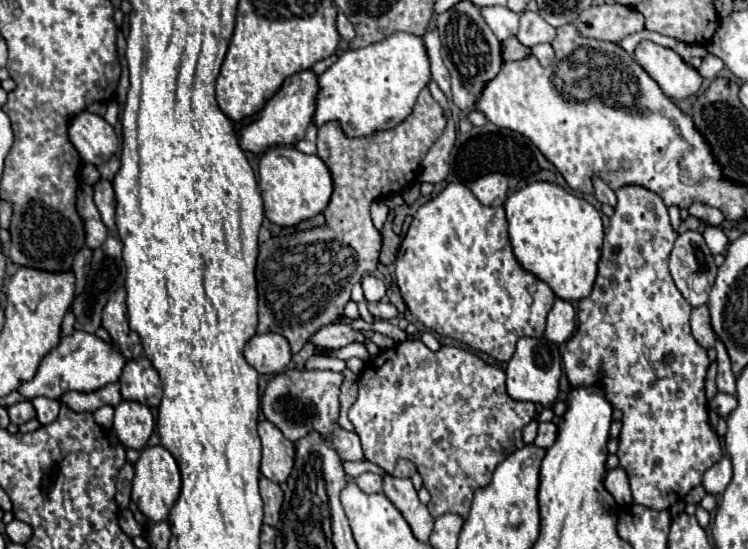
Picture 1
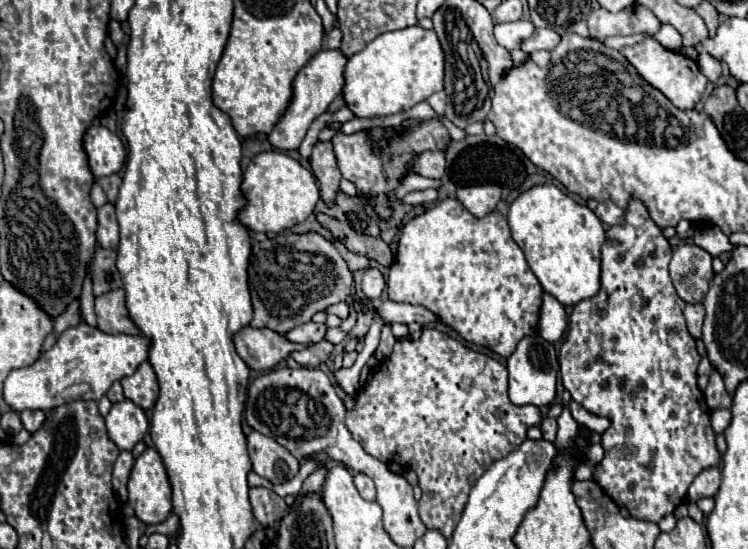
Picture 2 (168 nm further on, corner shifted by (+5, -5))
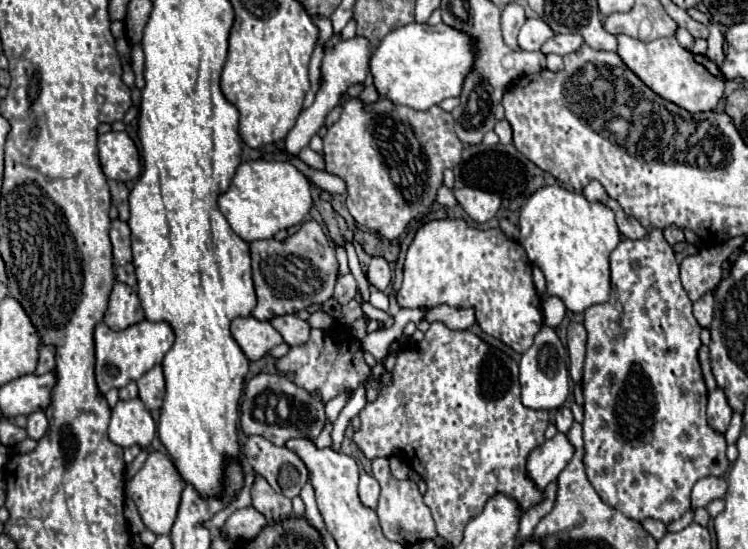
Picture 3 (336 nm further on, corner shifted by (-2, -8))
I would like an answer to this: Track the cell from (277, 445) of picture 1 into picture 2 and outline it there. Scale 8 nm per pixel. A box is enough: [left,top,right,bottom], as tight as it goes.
[247,431,299,485]

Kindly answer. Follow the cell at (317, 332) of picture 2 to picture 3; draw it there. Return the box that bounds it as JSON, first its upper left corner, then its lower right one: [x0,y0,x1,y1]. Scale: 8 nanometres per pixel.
[270,316,310,346]

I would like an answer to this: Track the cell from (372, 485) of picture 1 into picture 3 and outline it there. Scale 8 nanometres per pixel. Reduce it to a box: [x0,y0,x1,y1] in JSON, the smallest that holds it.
[358,474,380,508]

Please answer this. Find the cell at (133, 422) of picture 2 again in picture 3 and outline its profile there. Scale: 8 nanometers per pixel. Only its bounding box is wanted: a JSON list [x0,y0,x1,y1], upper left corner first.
[108,398,156,448]

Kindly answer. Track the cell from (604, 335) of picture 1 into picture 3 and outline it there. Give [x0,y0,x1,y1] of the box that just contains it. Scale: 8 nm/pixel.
[582,228,730,524]

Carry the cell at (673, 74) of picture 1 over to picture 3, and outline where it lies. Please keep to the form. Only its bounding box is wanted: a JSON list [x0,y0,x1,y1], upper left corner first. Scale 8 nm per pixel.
[618,36,724,114]

